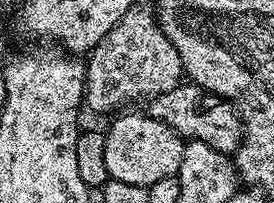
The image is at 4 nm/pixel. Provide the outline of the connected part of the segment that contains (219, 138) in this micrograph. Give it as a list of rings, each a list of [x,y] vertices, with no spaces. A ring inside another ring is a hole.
[[[175,85],[170,91],[147,98],[146,105],[148,116],[166,123],[166,127],[173,129],[179,137],[214,147],[217,155],[235,154],[236,148],[244,140],[244,123],[240,120],[240,112],[235,105],[200,85]]]

